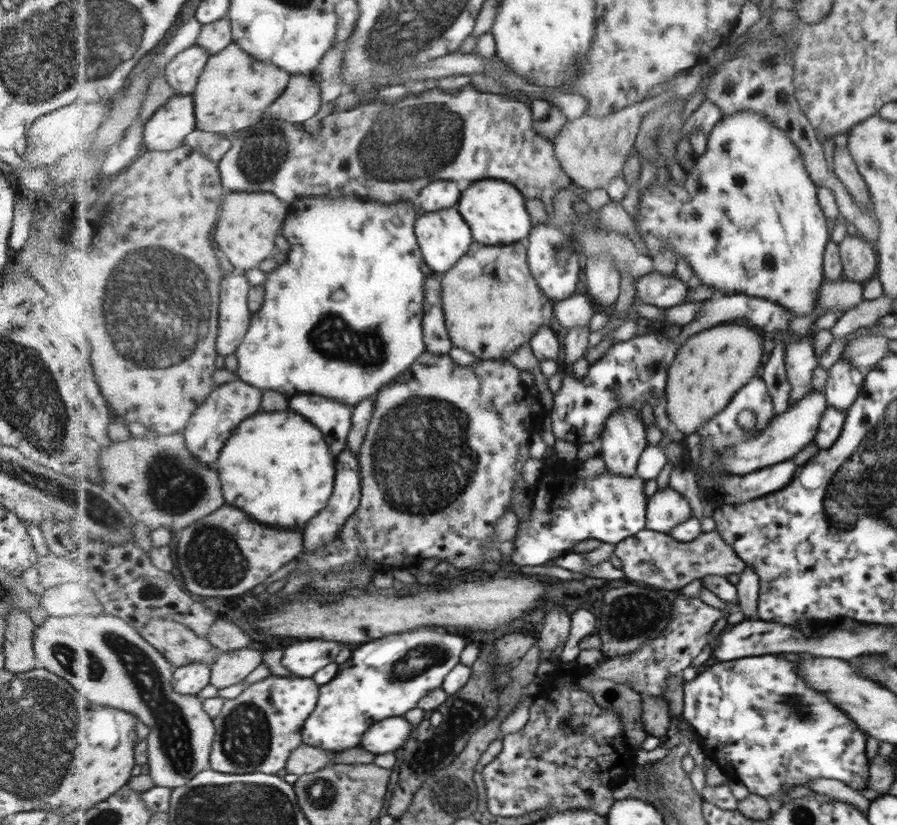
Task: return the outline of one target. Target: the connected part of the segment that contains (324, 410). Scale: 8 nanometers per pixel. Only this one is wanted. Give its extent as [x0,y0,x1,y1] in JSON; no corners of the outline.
[289,393,354,458]

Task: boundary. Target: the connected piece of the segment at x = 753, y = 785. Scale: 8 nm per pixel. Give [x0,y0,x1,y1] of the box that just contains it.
[681,654,868,807]

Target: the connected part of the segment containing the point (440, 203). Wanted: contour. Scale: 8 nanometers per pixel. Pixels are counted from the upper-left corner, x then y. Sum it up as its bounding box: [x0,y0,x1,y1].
[417,181,463,212]

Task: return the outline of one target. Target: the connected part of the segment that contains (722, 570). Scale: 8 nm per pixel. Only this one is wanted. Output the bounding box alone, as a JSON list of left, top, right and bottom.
[615,530,744,591]

